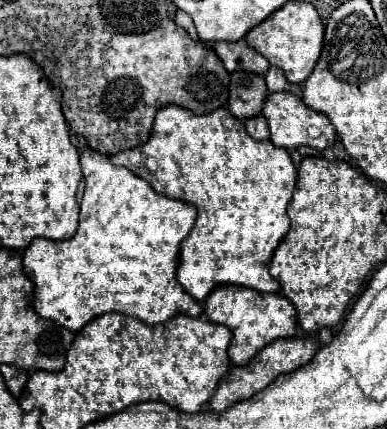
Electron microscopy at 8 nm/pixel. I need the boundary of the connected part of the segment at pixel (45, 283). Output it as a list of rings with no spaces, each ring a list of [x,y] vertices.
[[[93,149],[81,153],[81,169],[85,175],[85,193],[81,199],[77,233],[69,241],[35,239],[25,249],[23,267],[27,277],[35,283],[35,311],[71,331],[79,331],[91,319],[113,311],[133,315],[151,325],[169,321],[179,313],[199,317],[203,313],[203,303],[195,301],[177,281],[179,247],[195,223],[197,209],[191,203],[155,193],[147,181],[125,167],[111,165],[103,153]]]

